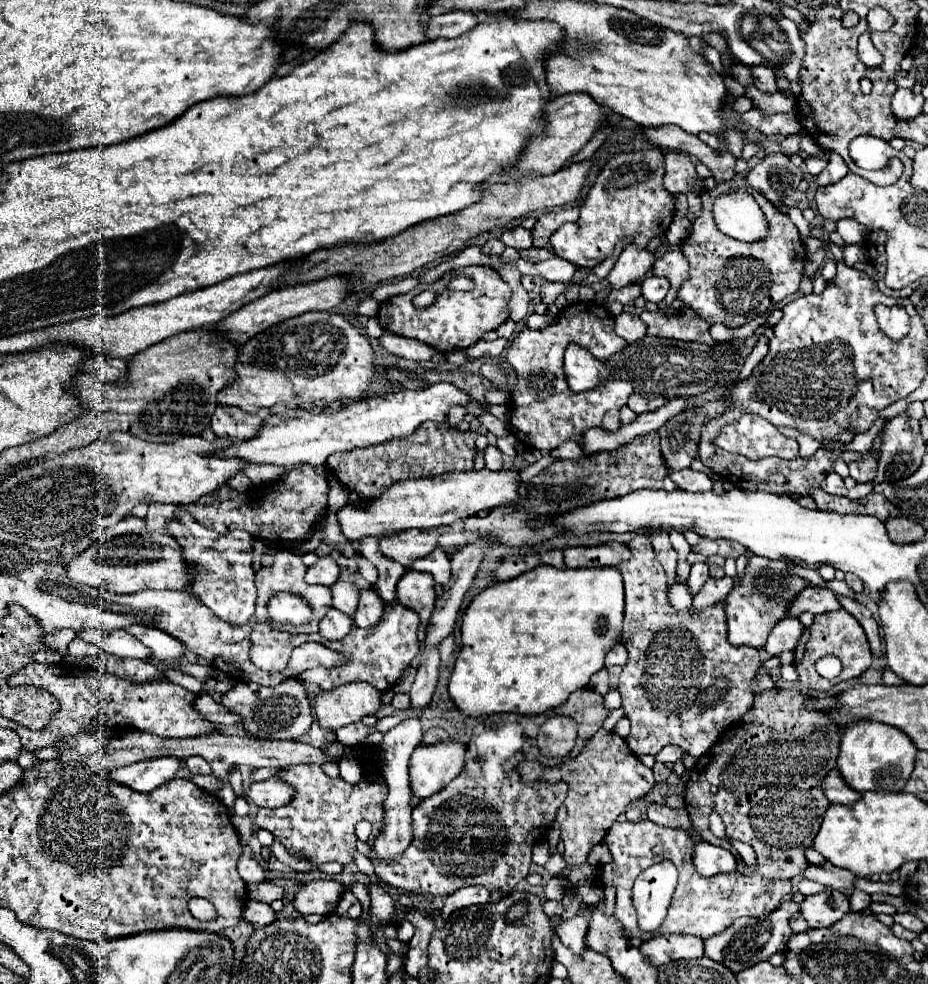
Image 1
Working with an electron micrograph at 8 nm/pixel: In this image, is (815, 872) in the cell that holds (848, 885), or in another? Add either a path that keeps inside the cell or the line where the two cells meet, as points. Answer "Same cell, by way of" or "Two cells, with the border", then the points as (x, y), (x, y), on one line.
Same cell, by way of (832, 878)

